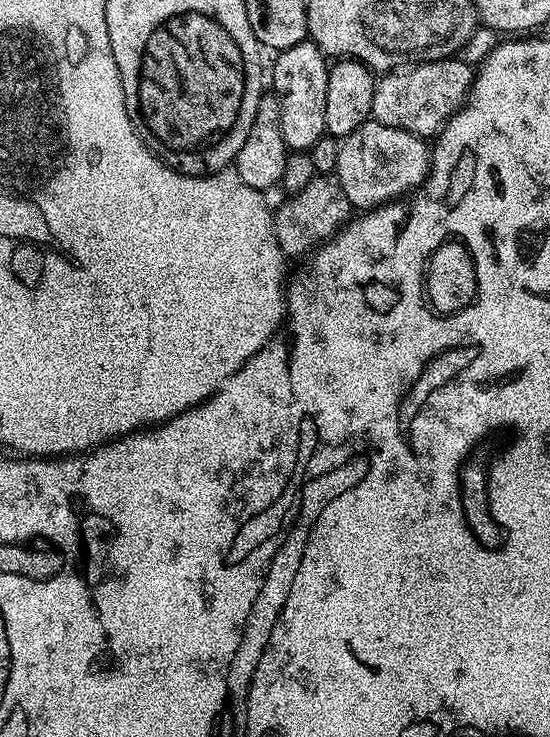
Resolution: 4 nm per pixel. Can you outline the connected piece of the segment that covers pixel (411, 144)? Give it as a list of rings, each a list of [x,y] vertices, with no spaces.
[[[372,120],[358,126],[358,130],[354,130],[349,136],[340,140],[334,179],[346,194],[348,201],[352,203],[353,209],[371,210],[381,204],[395,201],[425,183],[429,163],[430,148],[421,137],[402,130],[387,128]]]

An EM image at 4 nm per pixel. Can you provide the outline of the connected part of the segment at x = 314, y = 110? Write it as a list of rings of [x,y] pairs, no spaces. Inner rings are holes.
[[[306,38],[286,50],[276,52],[276,61],[270,68],[270,88],[277,100],[280,101],[280,129],[285,145],[292,150],[310,150],[314,142],[318,142],[320,136],[325,135],[326,129],[326,86],[328,85],[329,61],[324,55],[324,51],[311,39]]]

